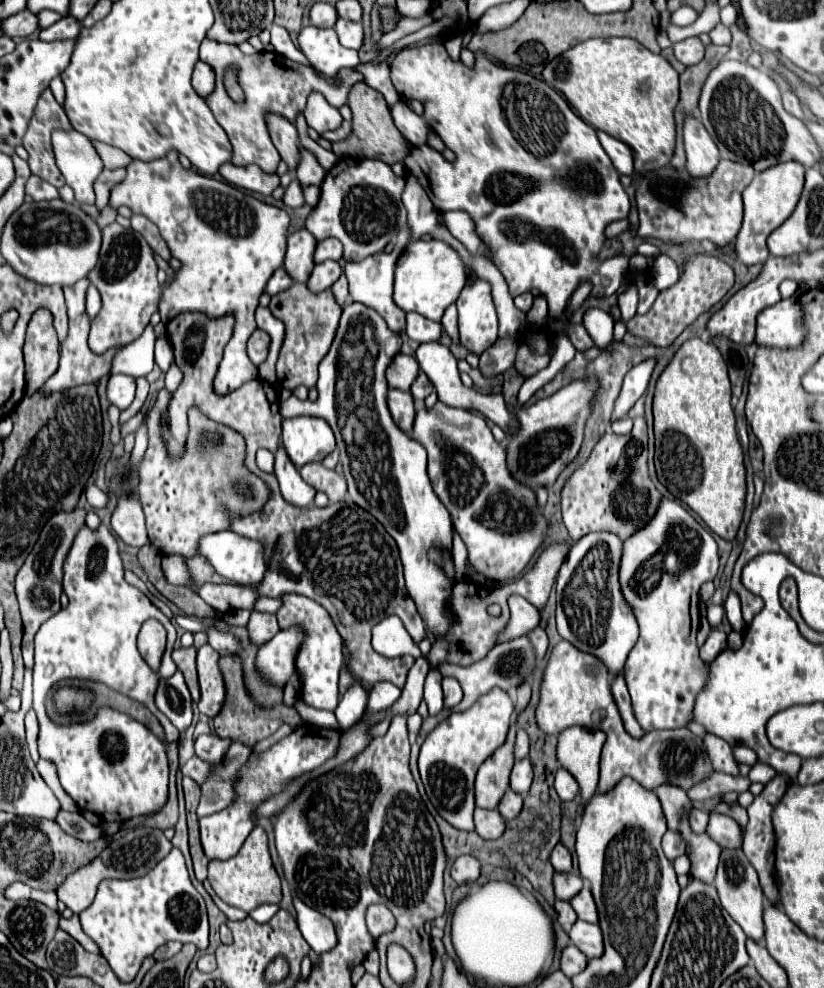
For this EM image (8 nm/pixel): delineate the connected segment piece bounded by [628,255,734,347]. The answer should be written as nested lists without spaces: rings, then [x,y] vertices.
[[[698,255],[684,265],[684,273],[676,285],[662,291],[646,315],[636,315],[628,321],[628,331],[648,339],[658,347],[668,347],[698,315],[716,305],[734,285],[734,271],[718,257]]]

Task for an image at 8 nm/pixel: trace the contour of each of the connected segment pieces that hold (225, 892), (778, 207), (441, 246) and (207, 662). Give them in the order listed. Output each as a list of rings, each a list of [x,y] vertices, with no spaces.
[[[256,827],[248,839],[244,841],[242,849],[238,851],[238,855],[226,859],[226,861],[218,861],[212,859],[208,863],[208,881],[214,889],[214,893],[228,905],[234,905],[238,909],[244,909],[246,913],[250,913],[252,909],[256,909],[262,903],[280,903],[282,899],[282,889],[280,889],[280,877],[270,861],[270,853],[268,853],[268,835],[262,827]]]
[[[796,161],[778,163],[776,167],[770,167],[768,171],[756,173],[752,183],[744,189],[744,193],[742,193],[744,223],[736,237],[736,253],[742,263],[752,265],[752,263],[764,263],[768,259],[770,253],[766,247],[766,237],[792,215],[794,207],[800,201],[802,189],[804,189],[804,175],[806,175],[804,165],[800,165]]]
[[[420,239],[398,257],[396,281],[394,281],[394,303],[408,311],[420,313],[430,321],[440,321],[444,311],[456,303],[468,281],[468,267],[448,243],[438,239]]]
[[[202,645],[198,649],[198,679],[202,693],[198,709],[208,717],[216,717],[222,711],[226,699],[226,685],[218,661],[220,655],[210,645]]]

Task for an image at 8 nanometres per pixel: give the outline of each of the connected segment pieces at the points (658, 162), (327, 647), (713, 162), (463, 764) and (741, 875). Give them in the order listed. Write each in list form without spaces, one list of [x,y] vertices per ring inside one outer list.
[[[610,37],[610,39],[588,39],[578,43],[576,47],[564,51],[556,59],[552,59],[544,71],[544,81],[562,93],[572,109],[594,129],[602,129],[608,135],[620,139],[632,149],[634,169],[636,173],[656,171],[670,163],[674,153],[674,139],[676,139],[676,125],[674,125],[674,109],[678,103],[678,73],[674,67],[662,57],[638,41],[628,37]]]
[[[284,595],[284,605],[276,613],[280,629],[286,629],[290,625],[302,625],[308,633],[306,643],[302,643],[302,651],[298,657],[298,673],[302,675],[302,699],[316,709],[334,711],[338,705],[338,673],[344,663],[342,659],[342,637],[332,623],[330,613],[316,601],[304,597],[304,595]]]
[[[698,115],[684,121],[684,149],[686,149],[686,171],[692,179],[706,179],[714,173],[720,163],[720,153],[714,139],[706,133]]]
[[[494,687],[486,695],[478,697],[470,709],[452,713],[448,719],[438,723],[422,743],[418,769],[424,789],[440,817],[460,831],[474,831],[474,777],[482,761],[506,741],[512,713],[514,701],[510,695],[504,689]]]
[[[724,849],[720,855],[720,865],[716,873],[716,889],[722,901],[722,907],[730,913],[730,917],[744,929],[748,937],[760,941],[764,937],[762,925],[762,889],[758,883],[758,873],[748,861],[744,853],[734,853],[732,849]]]

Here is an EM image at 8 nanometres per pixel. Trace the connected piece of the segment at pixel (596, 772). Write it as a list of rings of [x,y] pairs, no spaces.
[[[568,727],[560,733],[558,737],[558,761],[562,767],[566,767],[578,781],[582,789],[582,807],[590,800],[590,797],[596,793],[598,781],[600,781],[600,749],[606,741],[604,731],[600,729],[588,729],[588,727]]]

